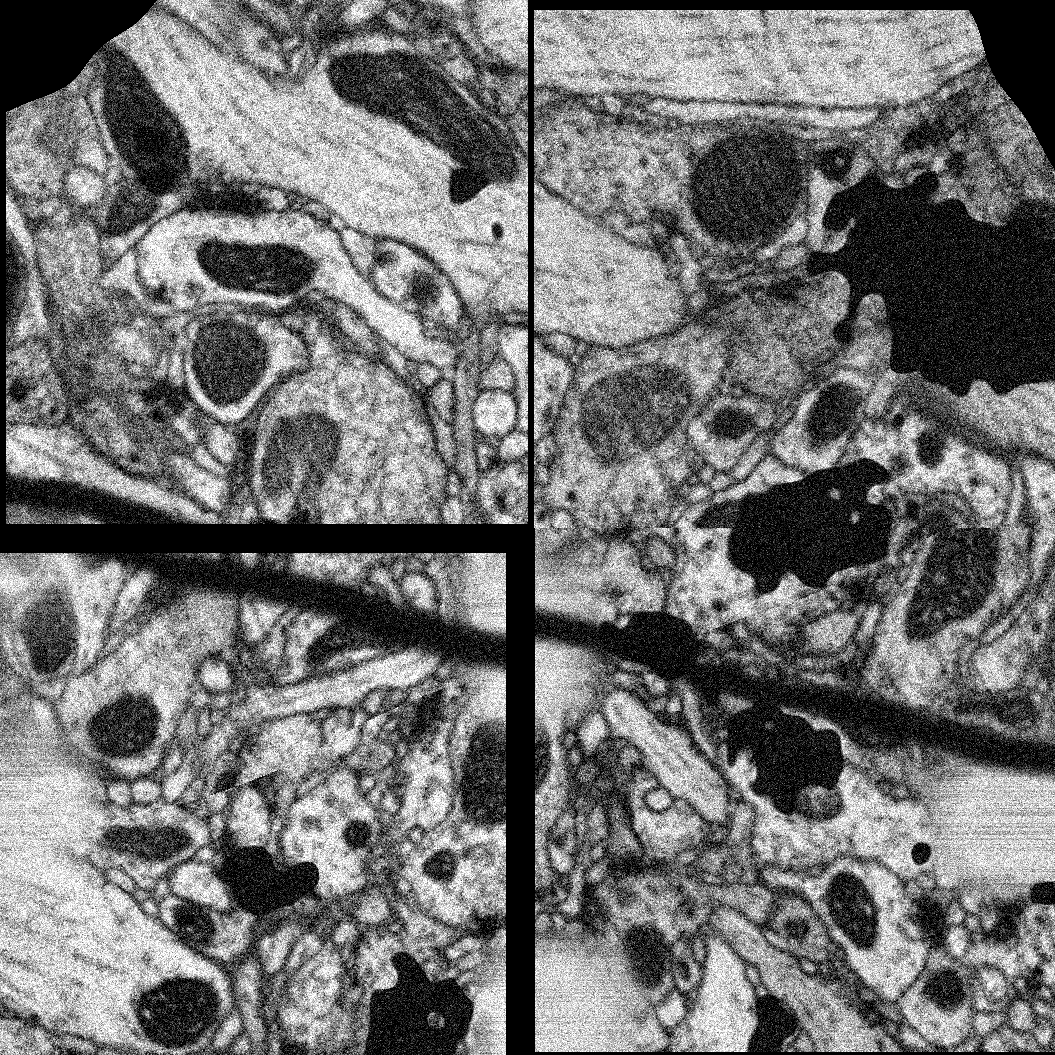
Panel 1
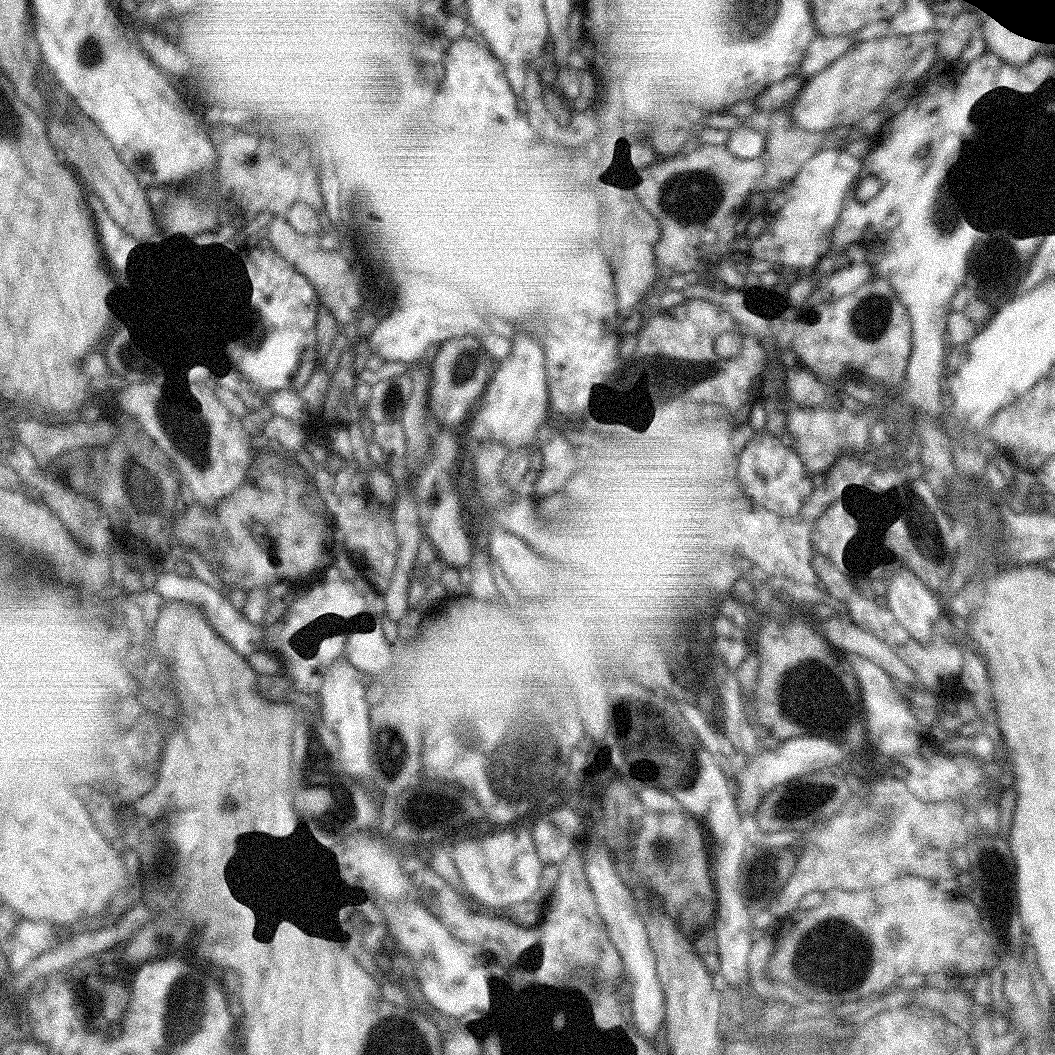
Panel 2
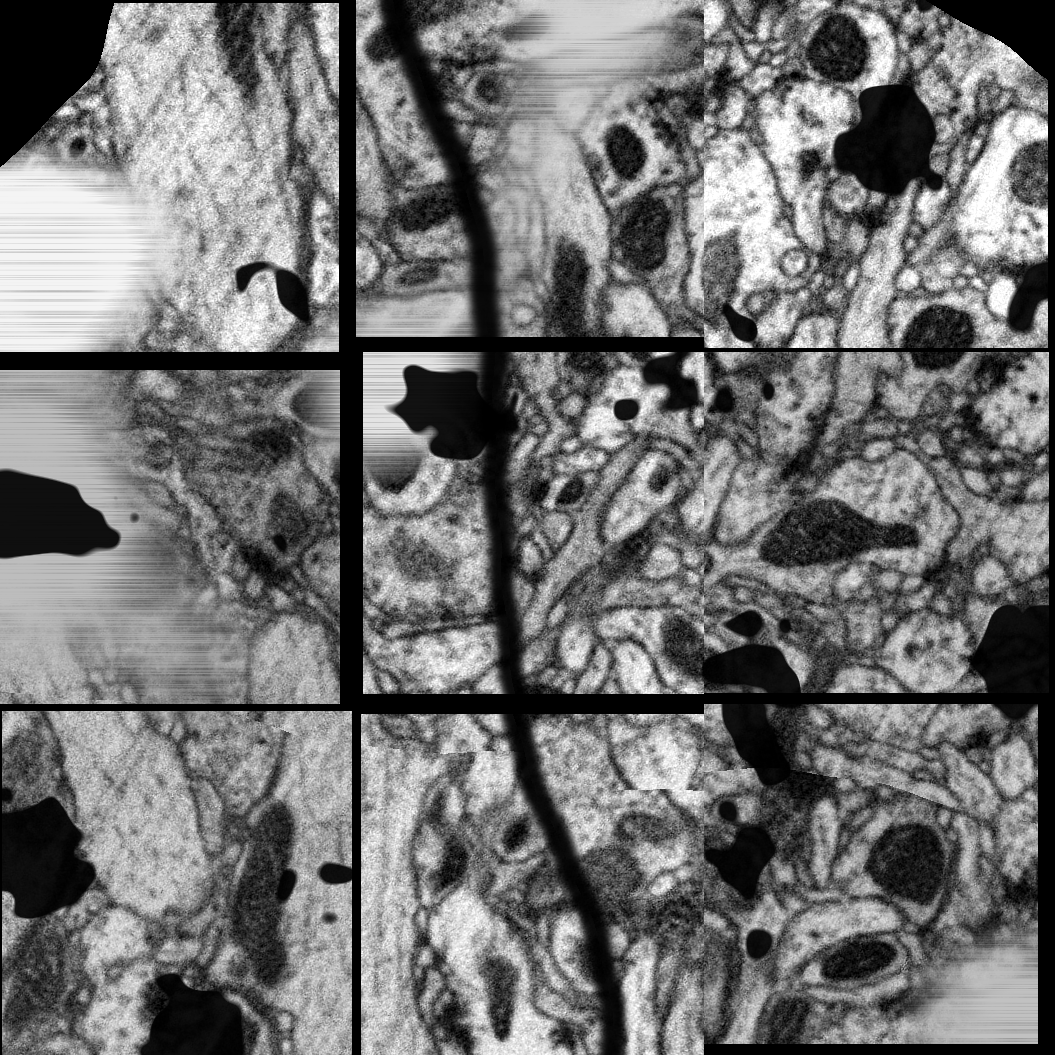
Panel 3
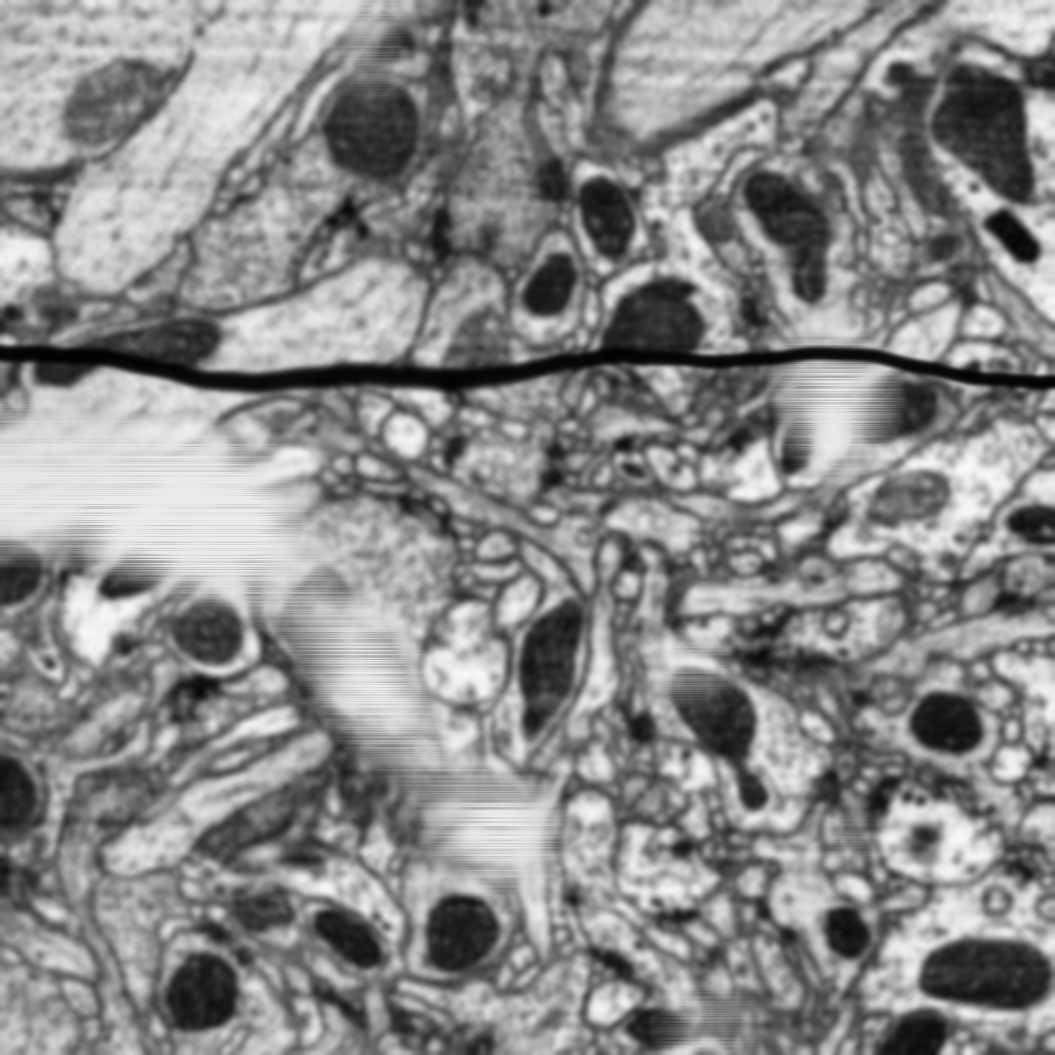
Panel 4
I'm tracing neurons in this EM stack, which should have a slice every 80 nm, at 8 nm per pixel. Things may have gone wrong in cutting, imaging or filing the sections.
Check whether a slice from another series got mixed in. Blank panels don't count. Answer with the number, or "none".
none

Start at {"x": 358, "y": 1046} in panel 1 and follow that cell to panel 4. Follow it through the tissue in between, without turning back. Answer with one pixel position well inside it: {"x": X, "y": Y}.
{"x": 839, "y": 937}

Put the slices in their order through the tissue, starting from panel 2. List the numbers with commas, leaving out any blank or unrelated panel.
2, 3, 4, 1

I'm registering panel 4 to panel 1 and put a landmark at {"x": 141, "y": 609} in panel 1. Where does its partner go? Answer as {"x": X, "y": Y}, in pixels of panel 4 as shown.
{"x": 385, "y": 856}

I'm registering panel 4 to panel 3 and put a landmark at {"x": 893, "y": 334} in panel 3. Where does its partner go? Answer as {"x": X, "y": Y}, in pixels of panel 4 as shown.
{"x": 930, "y": 681}

